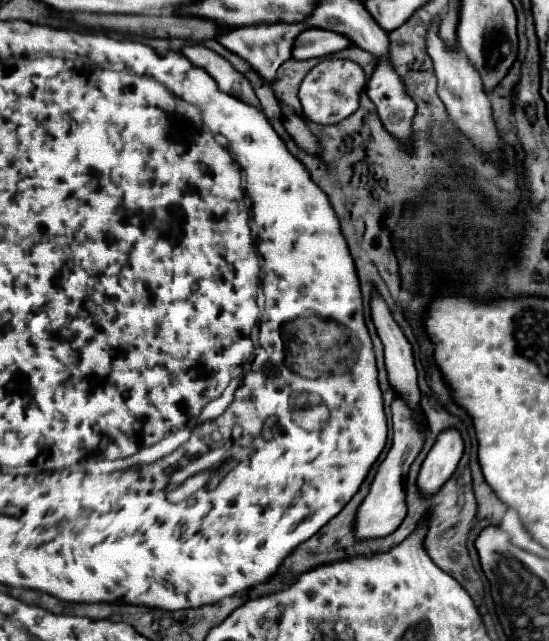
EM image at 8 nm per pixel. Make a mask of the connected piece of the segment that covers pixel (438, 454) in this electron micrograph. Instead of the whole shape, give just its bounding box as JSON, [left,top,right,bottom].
[417,430,463,496]

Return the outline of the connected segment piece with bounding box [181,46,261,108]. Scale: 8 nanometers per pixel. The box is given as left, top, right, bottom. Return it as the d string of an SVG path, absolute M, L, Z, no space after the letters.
M185 46L181 52L193 62L193 66L203 68L217 82L221 92L231 94L245 104L261 108L259 100L255 100L253 96L255 92L251 92L251 84L247 84L247 78L235 72L235 68L231 68L231 64L227 64L227 60L223 60L219 54L203 46Z

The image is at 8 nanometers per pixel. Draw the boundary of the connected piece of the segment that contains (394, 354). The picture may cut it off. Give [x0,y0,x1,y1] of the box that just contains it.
[371,290,419,408]

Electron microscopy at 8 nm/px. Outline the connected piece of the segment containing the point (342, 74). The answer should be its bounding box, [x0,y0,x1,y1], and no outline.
[299,60,367,124]

